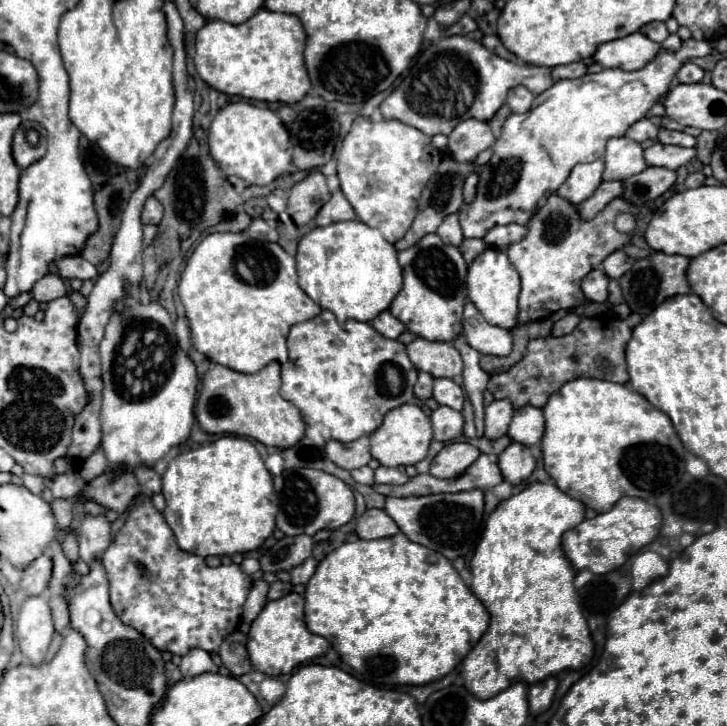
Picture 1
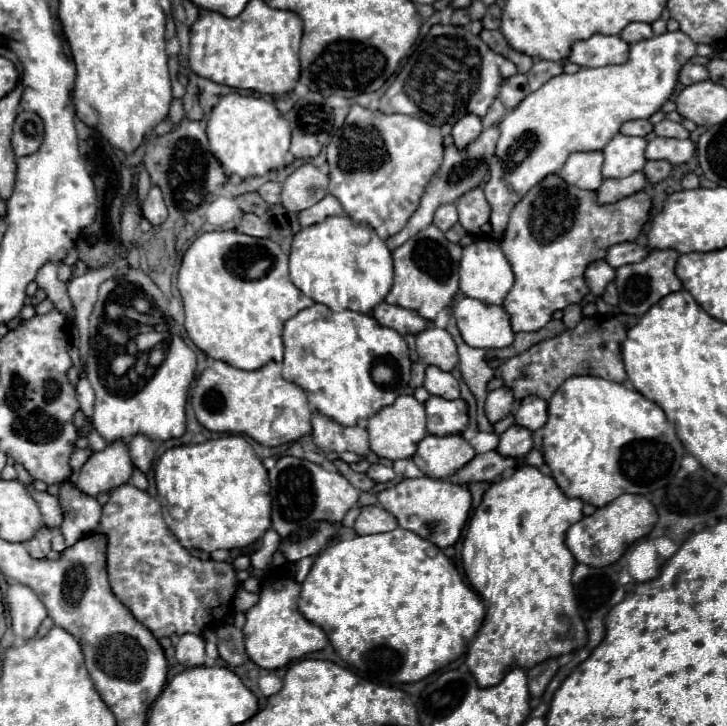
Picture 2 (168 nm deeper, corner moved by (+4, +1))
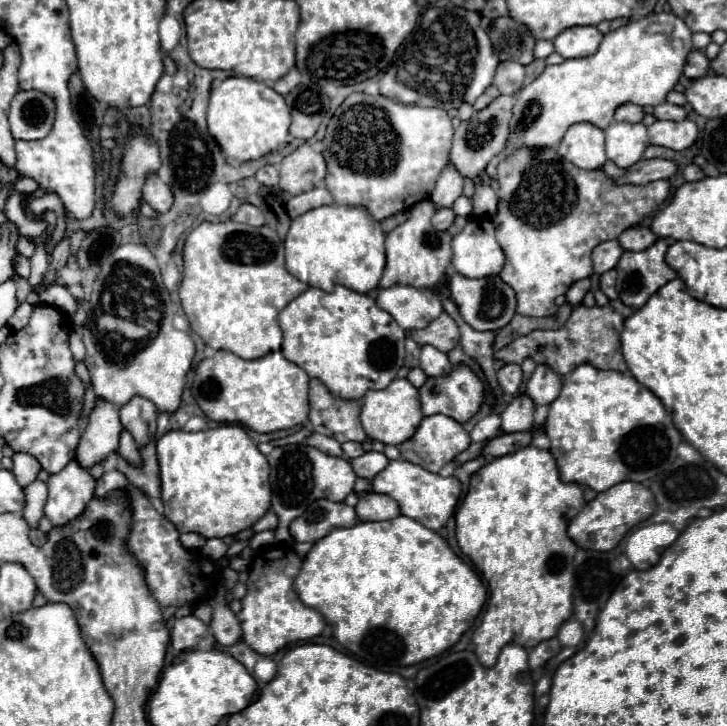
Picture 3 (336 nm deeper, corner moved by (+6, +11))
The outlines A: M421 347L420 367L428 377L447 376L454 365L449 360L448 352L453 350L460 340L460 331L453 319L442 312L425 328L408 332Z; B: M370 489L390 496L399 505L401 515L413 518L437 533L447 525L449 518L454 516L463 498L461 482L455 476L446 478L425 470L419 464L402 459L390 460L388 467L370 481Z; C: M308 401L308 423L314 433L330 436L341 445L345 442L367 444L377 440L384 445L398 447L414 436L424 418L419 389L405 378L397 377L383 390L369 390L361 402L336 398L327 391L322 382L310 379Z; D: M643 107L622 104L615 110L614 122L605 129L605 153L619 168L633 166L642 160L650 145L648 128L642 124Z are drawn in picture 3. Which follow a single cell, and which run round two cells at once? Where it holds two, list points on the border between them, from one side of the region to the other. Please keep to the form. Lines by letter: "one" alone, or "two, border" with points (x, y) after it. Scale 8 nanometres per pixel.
A: two, border (421, 347), (426, 344), (433, 345), (447, 353)
B: one
C: two, border (361, 402), (359, 412), (360, 424), (369, 441)
D: two, border (614, 121), (628, 122), (641, 122)

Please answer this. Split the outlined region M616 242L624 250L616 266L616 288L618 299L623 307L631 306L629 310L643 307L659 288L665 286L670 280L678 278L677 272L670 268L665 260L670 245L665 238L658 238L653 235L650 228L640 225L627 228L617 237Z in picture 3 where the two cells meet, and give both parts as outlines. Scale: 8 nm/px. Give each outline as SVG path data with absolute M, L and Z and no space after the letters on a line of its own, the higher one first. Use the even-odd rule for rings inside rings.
M640 225L627 228L617 237L616 242L624 251L639 252L652 246L658 239L650 228Z
M658 238L652 246L641 250L639 252L624 251L619 259L619 263L616 266L617 276L617 293L620 303L623 307L631 306L629 310L636 310L645 303L647 300L665 286L670 280L678 278L677 272L670 268L669 264L665 260L666 252L670 245L665 238Z

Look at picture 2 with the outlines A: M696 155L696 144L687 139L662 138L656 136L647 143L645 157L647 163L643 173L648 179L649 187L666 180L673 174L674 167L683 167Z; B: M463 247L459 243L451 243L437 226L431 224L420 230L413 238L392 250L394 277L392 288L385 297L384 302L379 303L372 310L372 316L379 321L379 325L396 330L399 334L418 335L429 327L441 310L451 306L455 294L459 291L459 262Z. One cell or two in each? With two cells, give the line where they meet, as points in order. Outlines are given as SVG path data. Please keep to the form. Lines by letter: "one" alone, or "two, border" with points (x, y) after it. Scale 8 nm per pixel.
A: two, border (647, 161), (662, 159), (668, 161), (673, 167)
B: two, border (384, 301), (414, 309), (430, 324)

